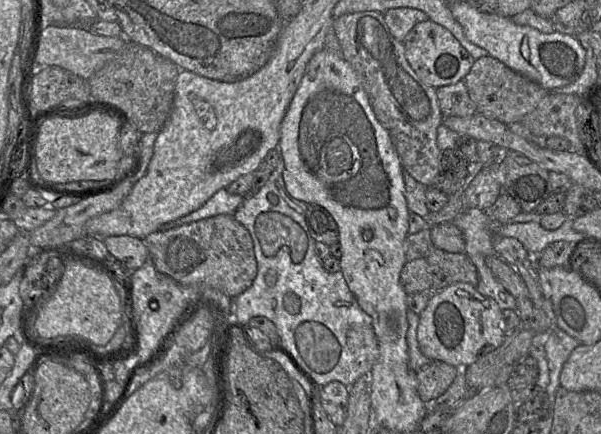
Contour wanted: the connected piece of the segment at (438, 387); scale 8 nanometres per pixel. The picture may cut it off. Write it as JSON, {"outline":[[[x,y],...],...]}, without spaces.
{"outline":[[[430,361],[416,371],[418,394],[423,402],[432,402],[440,397],[453,383],[459,369],[443,361]]]}

